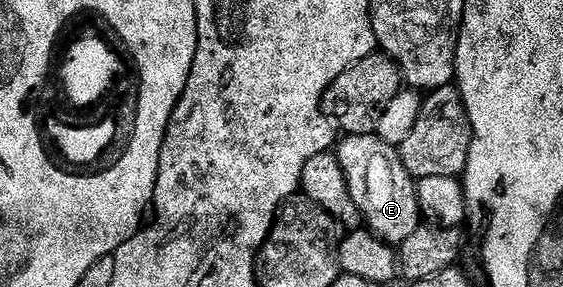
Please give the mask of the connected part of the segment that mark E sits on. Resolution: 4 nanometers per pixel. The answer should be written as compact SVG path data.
M375 133L372 135L345 135L342 140L342 143L340 140L336 144L335 154L345 174L349 192L357 202L358 209L361 210L364 226L374 238L381 239L382 242L393 247L399 247L423 223L423 214L417 195L417 181L402 161L400 150L380 139Z

